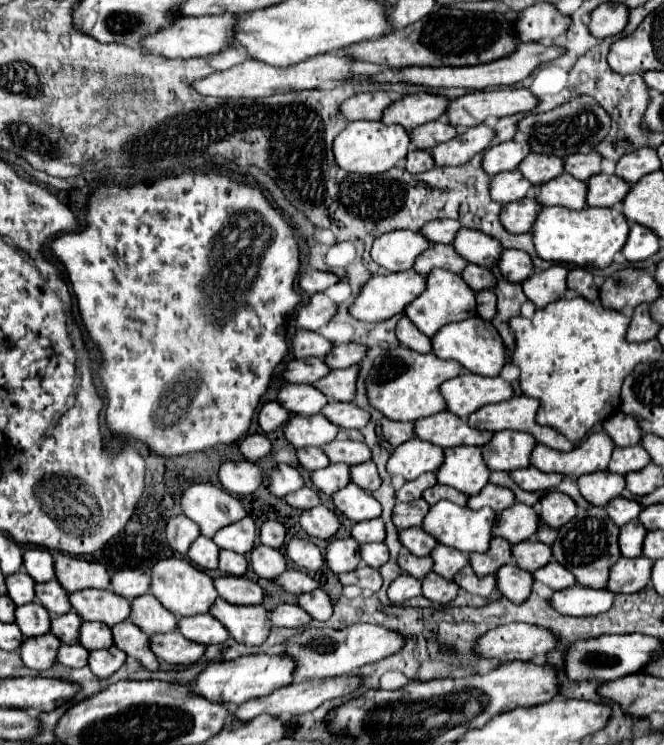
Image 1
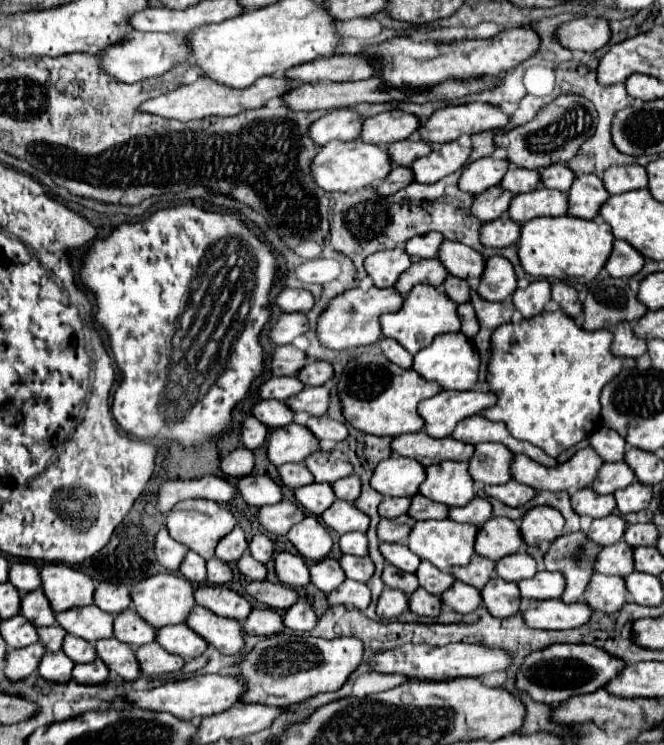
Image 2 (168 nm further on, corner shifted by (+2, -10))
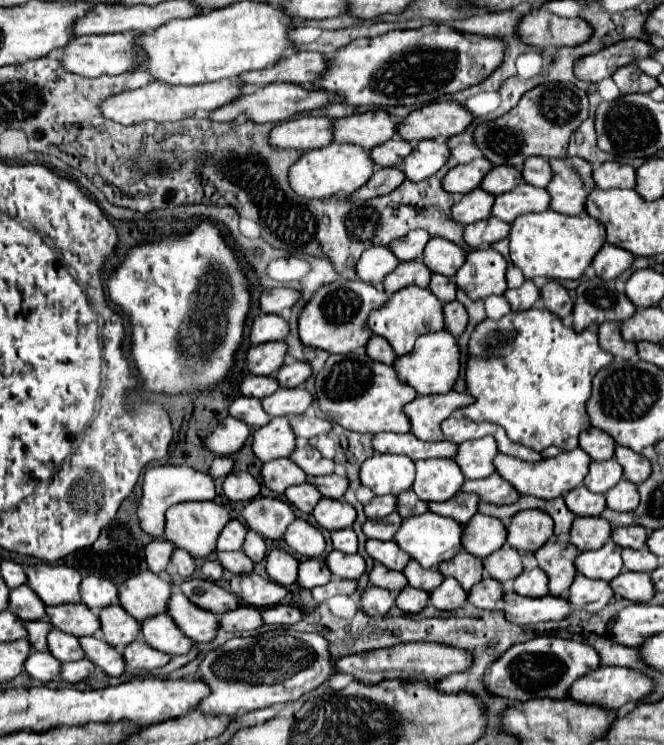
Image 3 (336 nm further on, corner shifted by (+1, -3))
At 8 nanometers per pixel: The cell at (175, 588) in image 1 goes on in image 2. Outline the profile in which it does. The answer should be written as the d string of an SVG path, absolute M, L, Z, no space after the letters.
M158 573L158 575L152 575L152 577L136 583L130 597L132 597L134 611L140 617L144 617L144 621L150 623L154 629L164 627L164 625L184 623L188 617L188 611L194 607L192 583L188 583L184 577L174 575L174 573Z

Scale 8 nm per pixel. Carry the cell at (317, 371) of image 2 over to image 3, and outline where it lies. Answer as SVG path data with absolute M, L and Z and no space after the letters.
M297 360L297 362L291 362L291 364L285 364L279 372L277 372L277 380L279 380L279 386L283 388L295 388L295 386L301 386L307 382L307 378L313 374L313 366L305 360Z

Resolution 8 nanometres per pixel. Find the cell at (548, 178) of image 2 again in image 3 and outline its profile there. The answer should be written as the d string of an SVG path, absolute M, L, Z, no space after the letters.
M537 156L525 160L521 172L523 172L523 180L525 180L527 184L531 184L531 186L541 186L541 188L545 188L545 186L549 184L549 180L553 178L553 170L551 170L549 160L537 158Z

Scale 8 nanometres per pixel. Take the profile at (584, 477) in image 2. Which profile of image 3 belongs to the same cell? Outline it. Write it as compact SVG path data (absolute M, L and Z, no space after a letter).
M581 448L561 452L555 458L543 458L541 462L517 460L515 456L509 456L509 454L495 456L497 474L501 474L507 482L511 482L521 494L531 494L537 498L557 498L557 496L563 496L569 490L577 488L583 482L585 474L589 472L589 464L591 464L591 456L587 452L583 452Z

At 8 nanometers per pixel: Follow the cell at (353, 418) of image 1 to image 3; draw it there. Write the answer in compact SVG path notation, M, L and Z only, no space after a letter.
M307 414L291 416L289 422L293 424L293 432L297 438L313 438L319 434L327 434L331 430L331 422L321 420L321 418L313 418Z

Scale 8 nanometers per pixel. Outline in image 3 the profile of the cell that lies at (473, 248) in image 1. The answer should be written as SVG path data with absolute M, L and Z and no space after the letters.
M431 238L425 246L425 254L423 254L423 262L431 272L443 274L443 276L455 276L457 270L465 264L467 258L467 250L457 246L451 240L445 238Z

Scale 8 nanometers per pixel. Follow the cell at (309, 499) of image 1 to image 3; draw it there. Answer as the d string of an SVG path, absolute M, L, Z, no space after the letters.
M255 498L243 508L243 518L251 530L263 538L281 540L287 526L295 520L295 512L289 502L279 498Z

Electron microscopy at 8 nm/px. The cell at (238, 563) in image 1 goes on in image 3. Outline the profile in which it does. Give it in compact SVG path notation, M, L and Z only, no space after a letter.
M207 560L201 570L203 570L205 578L209 578L209 580L213 580L213 582L217 582L217 580L221 578L221 574L223 574L223 566L221 566L217 560Z

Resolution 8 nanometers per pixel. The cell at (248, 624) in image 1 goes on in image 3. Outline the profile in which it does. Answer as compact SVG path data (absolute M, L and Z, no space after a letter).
M173 592L169 598L169 616L195 642L211 642L219 632L219 618L195 606L183 592Z

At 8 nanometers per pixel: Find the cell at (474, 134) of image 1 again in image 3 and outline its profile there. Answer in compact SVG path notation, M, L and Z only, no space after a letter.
M421 140L405 158L403 172L409 180L419 182L433 176L449 160L449 146L445 140Z

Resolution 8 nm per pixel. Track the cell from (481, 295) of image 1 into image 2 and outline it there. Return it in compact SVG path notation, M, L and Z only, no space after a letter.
M464 303L464 305L458 305L458 317L460 317L460 323L462 323L462 333L470 337L474 337L478 333L478 319L474 315L474 309L470 303Z

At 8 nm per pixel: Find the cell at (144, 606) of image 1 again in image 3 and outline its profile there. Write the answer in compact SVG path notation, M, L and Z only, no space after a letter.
M119 604L103 608L99 612L99 620L103 640L115 646L117 650L123 650L127 644L137 640L141 632L141 624L133 616L129 616Z

